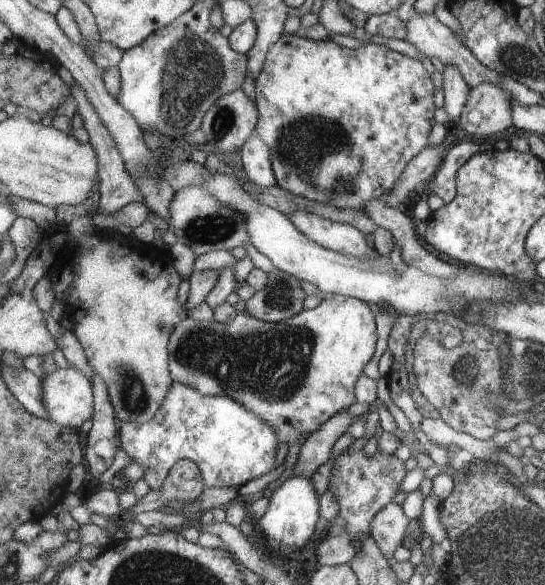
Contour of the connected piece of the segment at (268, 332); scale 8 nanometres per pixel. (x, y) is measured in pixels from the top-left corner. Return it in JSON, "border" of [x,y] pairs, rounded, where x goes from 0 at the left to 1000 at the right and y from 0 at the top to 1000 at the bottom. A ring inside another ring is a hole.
{"border":[[[594,503],[593,516],[587,523],[574,528],[558,528],[550,537],[538,540],[532,547],[514,552],[488,550],[488,547],[477,547],[462,537],[453,533],[439,535],[429,550],[422,554],[407,554],[404,549],[363,549],[345,537],[319,561],[316,568],[310,597],[312,597],[312,639],[316,639],[316,650],[319,653],[330,653],[330,656],[352,658],[372,674],[372,677],[422,677],[426,684],[440,687],[444,694],[451,694],[455,701],[462,701],[466,708],[473,708],[477,715],[484,715],[506,738],[510,738],[510,766],[516,774],[521,774],[527,766],[536,762],[545,752],[556,754],[561,749],[569,749],[569,742],[583,738],[591,732],[591,725],[598,725],[617,706],[624,704],[639,694],[653,689],[653,670],[650,670],[650,660],[653,653],[661,650],[661,641],[668,639],[668,626],[683,615],[686,602],[690,602],[690,585],[694,585],[694,564],[690,564],[690,537],[683,533],[677,518],[653,508],[639,508],[620,503]]]}

